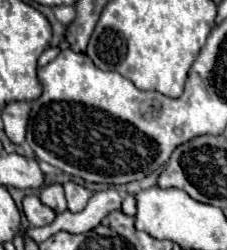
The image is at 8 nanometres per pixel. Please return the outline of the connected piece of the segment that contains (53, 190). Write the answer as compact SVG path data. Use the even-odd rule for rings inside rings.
M47 184L47 186L43 186L39 198L41 198L43 204L53 208L57 214L67 210L67 202L65 202L65 194L63 194L63 186L61 184Z

